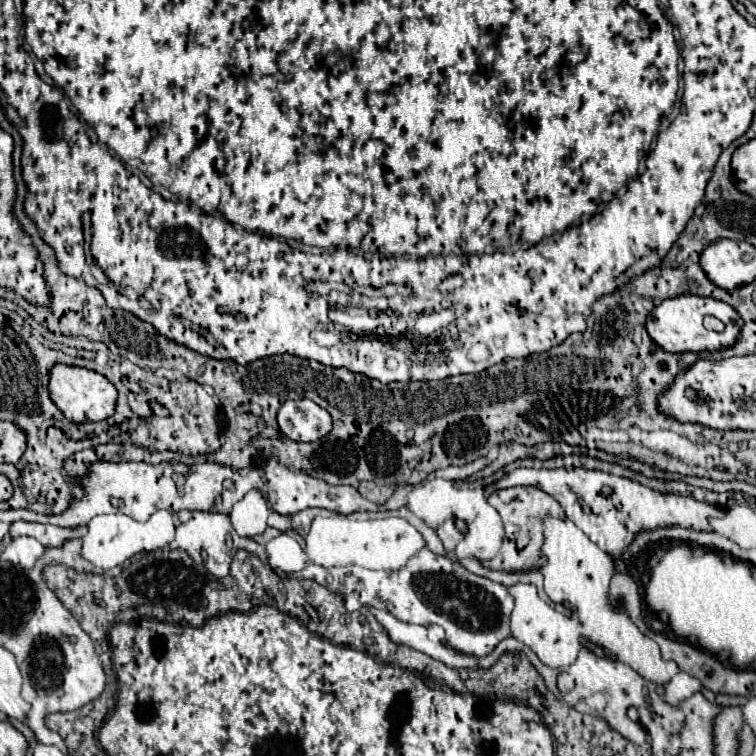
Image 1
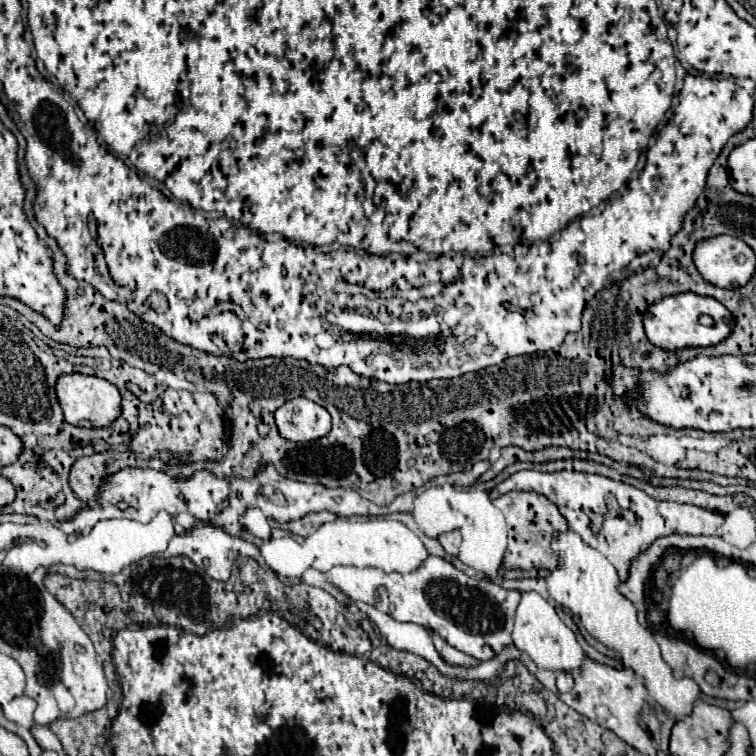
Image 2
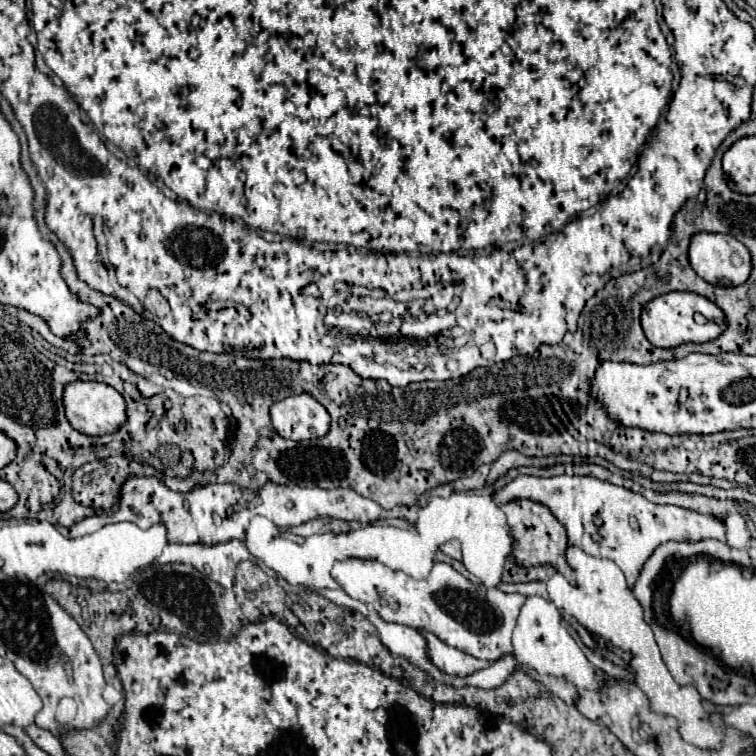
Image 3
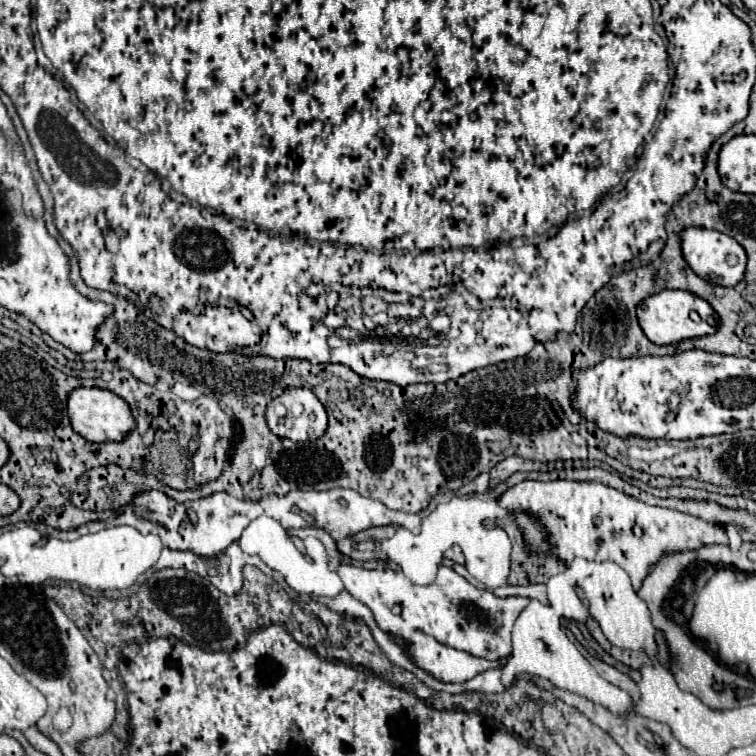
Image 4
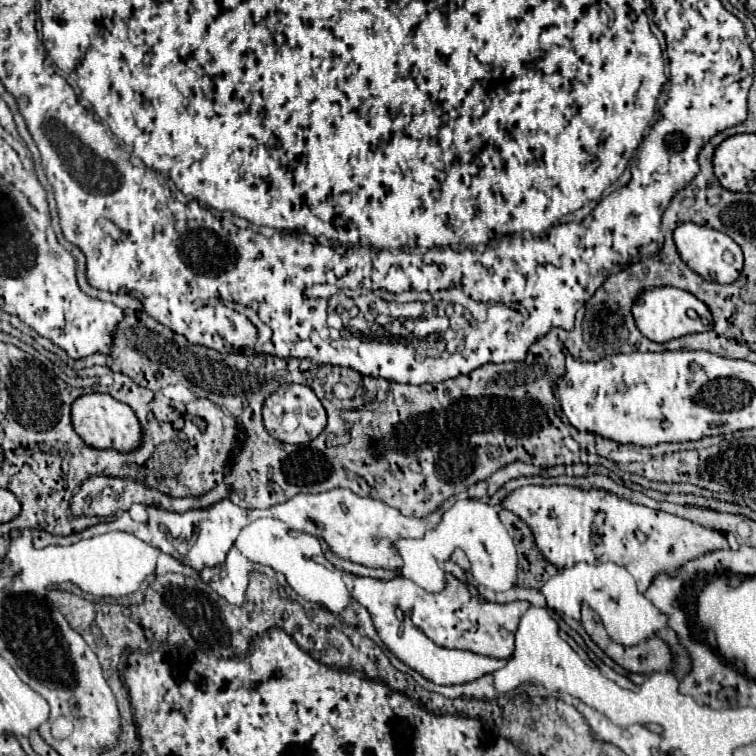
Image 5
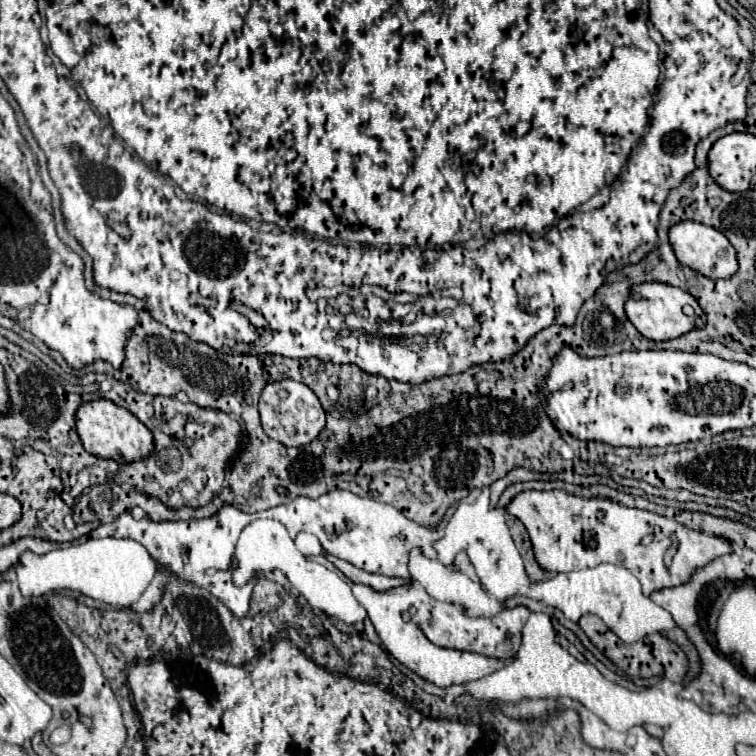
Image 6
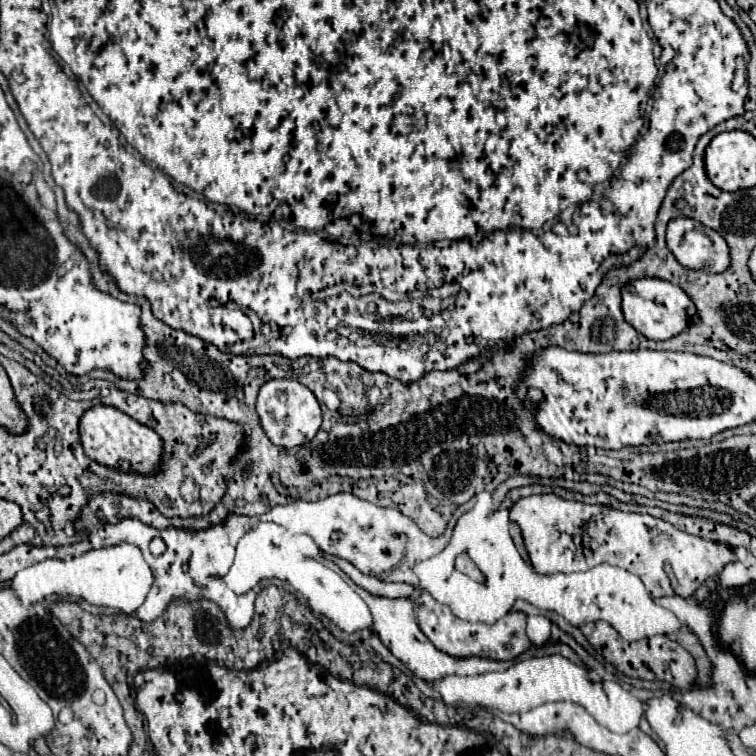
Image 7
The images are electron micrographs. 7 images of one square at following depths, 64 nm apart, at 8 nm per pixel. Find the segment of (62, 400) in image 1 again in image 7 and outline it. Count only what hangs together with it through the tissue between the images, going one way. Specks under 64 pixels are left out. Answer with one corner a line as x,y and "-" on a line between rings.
98,404
94,408
88,408
84,412
84,416
80,418
80,438
82,438
84,452
92,460
96,460
98,464
104,464
104,466
112,466
120,472
128,472
132,468
134,472
150,474
150,472
154,472
154,468
162,456
160,436
156,436
156,432
152,428
136,422
134,418
130,418
128,414
124,414
122,410
118,410
114,406

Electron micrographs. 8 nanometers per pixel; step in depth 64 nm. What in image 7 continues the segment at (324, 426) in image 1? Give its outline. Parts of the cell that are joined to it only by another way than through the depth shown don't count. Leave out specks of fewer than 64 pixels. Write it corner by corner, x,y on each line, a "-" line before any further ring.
268,380
258,394
256,404
260,424
266,436
282,448
296,448
308,444
322,426
322,410
316,396
298,380

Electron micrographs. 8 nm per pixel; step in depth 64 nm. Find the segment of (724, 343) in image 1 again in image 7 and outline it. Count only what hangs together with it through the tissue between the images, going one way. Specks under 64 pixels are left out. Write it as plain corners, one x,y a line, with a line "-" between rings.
642,278
626,284
622,290
622,312
626,322
650,340
668,340
678,336
698,318
690,296
682,288
660,278

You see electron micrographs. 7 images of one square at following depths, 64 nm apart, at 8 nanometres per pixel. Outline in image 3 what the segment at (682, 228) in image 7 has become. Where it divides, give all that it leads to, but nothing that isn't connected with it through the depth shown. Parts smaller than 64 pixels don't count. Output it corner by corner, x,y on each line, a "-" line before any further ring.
700,232
700,234
692,236
688,258
690,258
694,272
714,286
740,286
748,280
748,276
752,272
752,256
750,256
748,248
740,240
736,240
734,236
728,236
728,234

